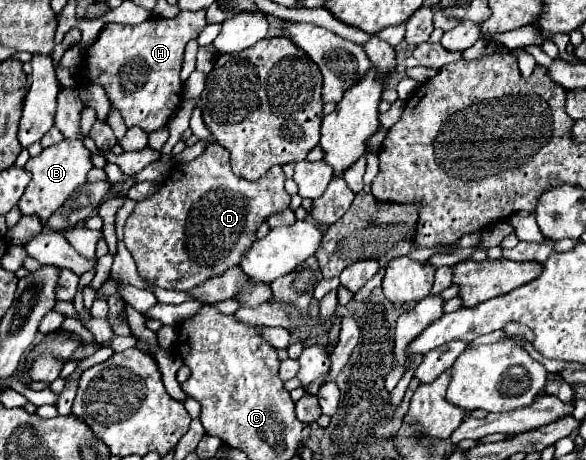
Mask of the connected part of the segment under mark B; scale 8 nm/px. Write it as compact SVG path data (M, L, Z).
M64 139L58 145L46 147L38 157L30 157L26 163L26 171L32 173L32 181L28 183L18 207L22 217L26 215L36 215L42 225L46 225L46 219L70 197L70 193L86 183L86 175L92 167L90 161L90 151L84 147L80 139Z

